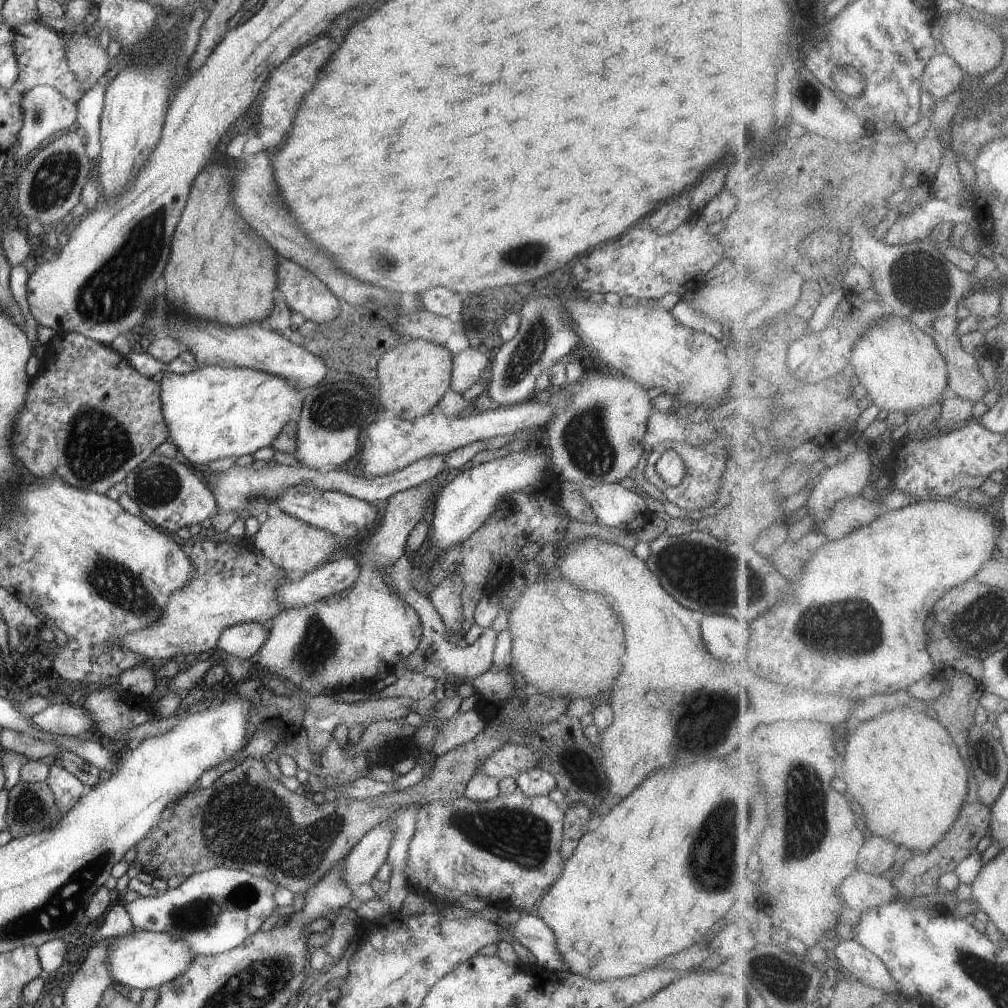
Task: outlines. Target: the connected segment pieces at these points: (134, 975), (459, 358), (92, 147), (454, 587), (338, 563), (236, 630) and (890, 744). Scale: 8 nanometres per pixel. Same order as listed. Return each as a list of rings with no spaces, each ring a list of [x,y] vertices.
[[[134,928],[131,933],[120,935],[111,942],[106,960],[114,984],[120,983],[131,989],[145,991],[159,989],[186,972],[194,957],[190,945],[182,937]]]
[[[468,349],[453,354],[450,390],[464,395],[472,386],[483,380],[491,362],[484,349]]]
[[[94,85],[76,103],[77,122],[81,126],[80,131],[82,134],[85,134],[86,138],[88,138],[87,144],[85,144],[85,151],[92,162],[102,149],[100,123],[106,98],[105,90],[106,87]]]
[[[449,575],[430,594],[432,606],[438,611],[447,632],[452,635],[461,628],[464,618],[461,601],[462,589],[463,581],[461,578],[458,575]]]
[[[340,554],[338,558],[331,560],[324,568],[306,573],[300,580],[291,580],[278,587],[277,601],[283,606],[283,610],[299,609],[314,604],[317,600],[324,600],[353,587],[357,583],[360,571],[358,561],[352,555]]]
[[[242,623],[225,628],[217,642],[217,650],[242,661],[248,660],[266,642],[270,625],[265,628],[262,623]]]
[[[910,707],[899,708],[893,711],[887,711],[882,716],[875,719],[858,722],[854,724],[854,730],[850,732],[850,738],[846,744],[846,754],[844,760],[844,772],[846,772],[846,780],[848,786],[848,794],[856,799],[864,810],[865,819],[863,824],[866,824],[868,828],[872,830],[874,835],[880,837],[886,837],[891,841],[894,841],[900,848],[908,848],[914,854],[919,852],[930,852],[938,843],[941,842],[945,836],[953,830],[961,818],[962,811],[965,810],[965,804],[969,800],[969,792],[971,791],[971,768],[965,759],[964,754],[961,752],[961,746],[957,743],[957,740],[953,737],[953,733],[942,724],[939,719],[934,719],[932,716],[928,716],[925,712],[914,710]]]

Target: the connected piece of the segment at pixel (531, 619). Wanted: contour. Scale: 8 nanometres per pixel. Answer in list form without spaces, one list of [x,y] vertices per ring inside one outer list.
[[[554,573],[547,577],[538,578],[532,586],[526,586],[520,597],[517,599],[514,608],[506,612],[509,618],[508,631],[512,634],[513,645],[511,648],[510,666],[524,678],[531,691],[546,695],[549,697],[567,697],[570,701],[576,698],[588,698],[596,702],[596,696],[602,692],[611,692],[616,685],[616,679],[622,672],[622,656],[624,656],[625,634],[623,629],[623,620],[621,616],[610,606],[605,596],[592,591],[580,591],[574,585],[571,585],[564,577]]]

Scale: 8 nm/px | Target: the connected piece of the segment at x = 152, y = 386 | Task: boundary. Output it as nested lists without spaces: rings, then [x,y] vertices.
[[[64,333],[60,336],[56,335],[46,348],[46,354],[42,361],[38,364],[33,364],[33,378],[27,397],[22,409],[22,412],[17,418],[17,422],[13,426],[11,433],[11,447],[13,453],[17,456],[19,464],[24,468],[24,472],[31,478],[44,481],[50,477],[61,477],[66,484],[83,491],[92,491],[99,495],[106,495],[109,488],[115,484],[123,482],[124,477],[130,471],[133,471],[143,460],[146,460],[154,450],[169,440],[169,426],[163,417],[163,404],[161,400],[160,383],[138,373],[127,358],[112,349],[110,345],[105,345],[95,340],[87,339],[85,336],[77,333]]]

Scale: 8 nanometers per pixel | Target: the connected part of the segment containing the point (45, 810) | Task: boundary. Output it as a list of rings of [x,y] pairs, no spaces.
[[[46,781],[18,782],[7,791],[6,824],[13,838],[53,829],[66,813],[57,805],[53,790]]]

